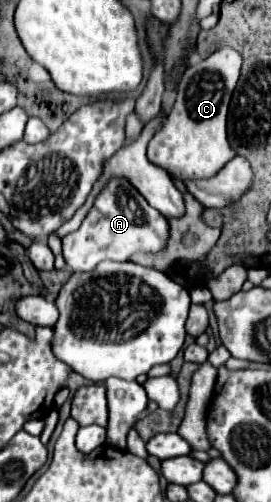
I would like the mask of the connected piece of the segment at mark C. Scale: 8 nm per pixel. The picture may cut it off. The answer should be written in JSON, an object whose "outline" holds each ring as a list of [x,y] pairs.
{"outline":[[[223,47],[187,67],[179,81],[177,101],[171,113],[149,141],[147,157],[151,163],[165,169],[173,179],[193,181],[213,177],[237,155],[227,139],[227,111],[239,79],[239,69],[241,55],[231,47]]]}

